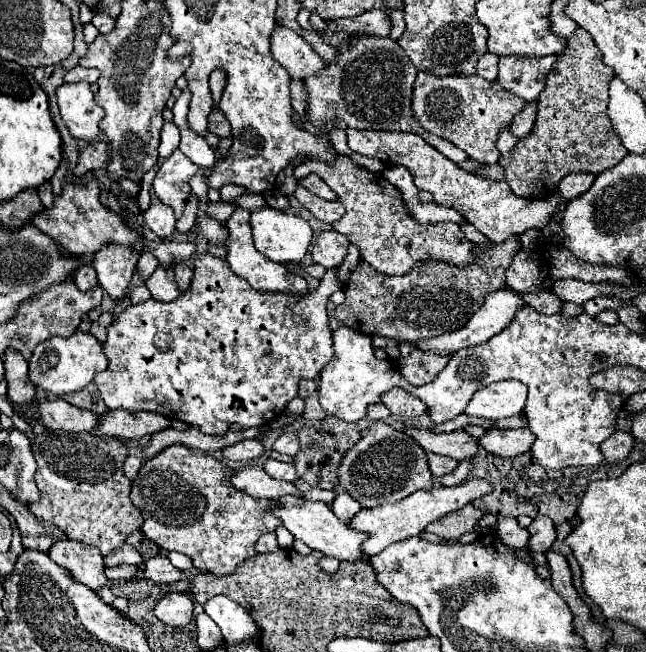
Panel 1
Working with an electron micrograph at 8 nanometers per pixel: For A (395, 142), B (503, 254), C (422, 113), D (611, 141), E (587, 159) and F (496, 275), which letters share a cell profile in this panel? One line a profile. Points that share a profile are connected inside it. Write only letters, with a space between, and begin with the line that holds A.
A
B F
C
D E

